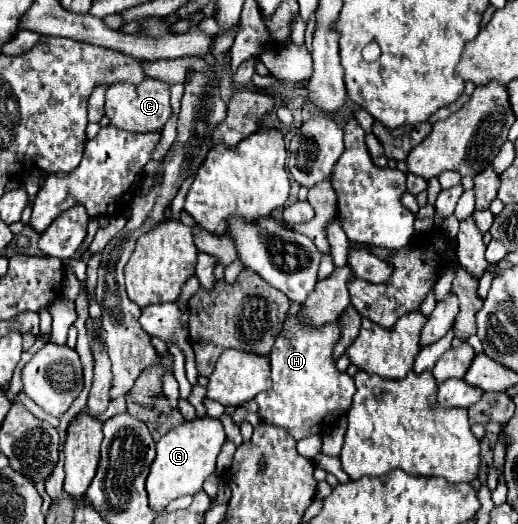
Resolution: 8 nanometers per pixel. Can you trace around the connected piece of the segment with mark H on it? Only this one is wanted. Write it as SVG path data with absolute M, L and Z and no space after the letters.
M294 308L288 314L270 352L272 388L260 392L254 400L260 406L258 416L262 422L288 428L296 440L302 440L310 434L324 434L338 416L346 414L356 386L354 380L340 372L332 360L332 348L340 338L338 320L324 328L306 328L306 324L298 322L298 310L300 308Z

